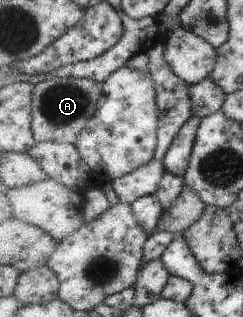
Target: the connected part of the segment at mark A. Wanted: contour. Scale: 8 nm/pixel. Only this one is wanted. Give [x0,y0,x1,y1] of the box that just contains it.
[33,77,104,143]

